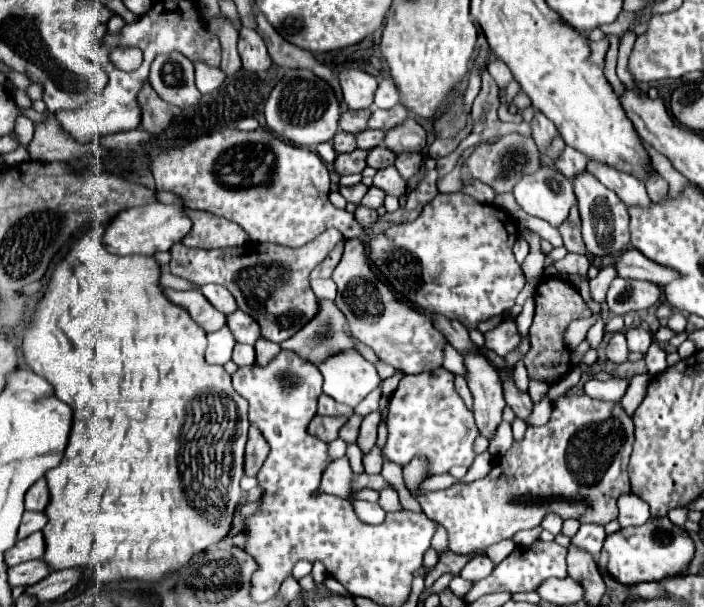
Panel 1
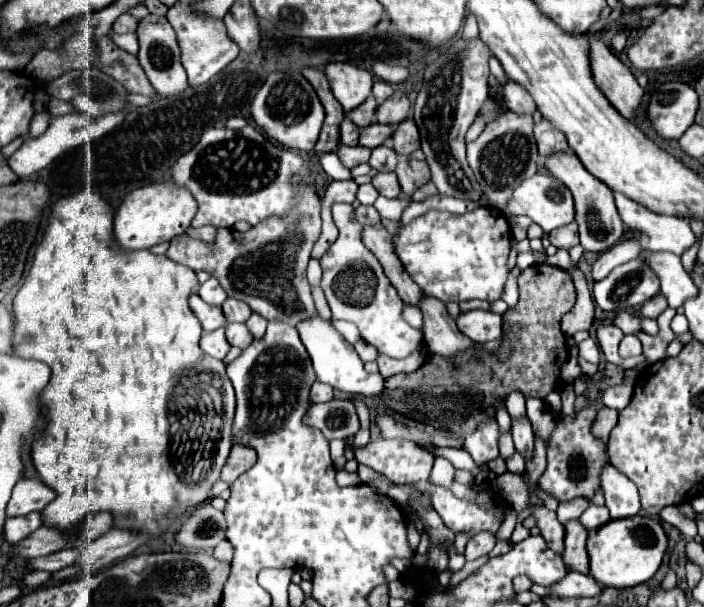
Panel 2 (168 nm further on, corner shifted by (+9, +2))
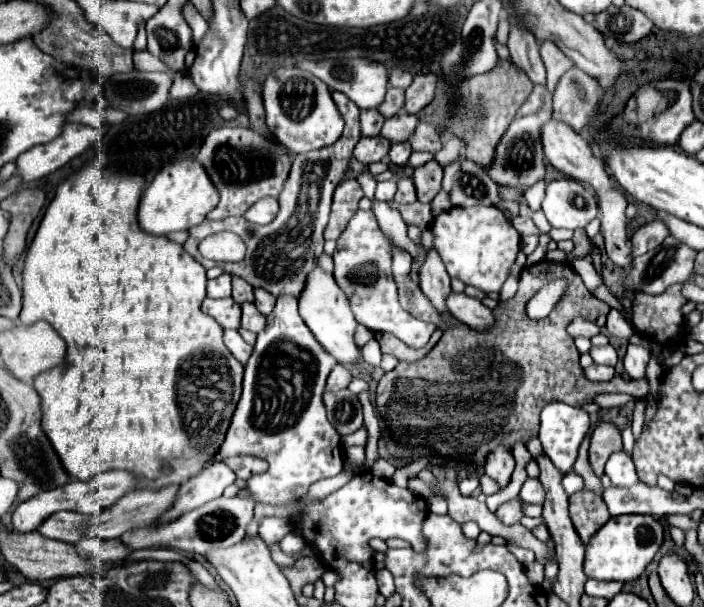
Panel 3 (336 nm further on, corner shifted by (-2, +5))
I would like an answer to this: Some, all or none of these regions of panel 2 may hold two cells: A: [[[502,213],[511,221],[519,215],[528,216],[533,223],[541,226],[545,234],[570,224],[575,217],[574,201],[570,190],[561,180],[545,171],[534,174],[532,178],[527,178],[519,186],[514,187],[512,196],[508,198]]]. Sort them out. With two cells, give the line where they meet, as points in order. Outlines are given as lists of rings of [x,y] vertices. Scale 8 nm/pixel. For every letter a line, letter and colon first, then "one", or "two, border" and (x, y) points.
A: one

